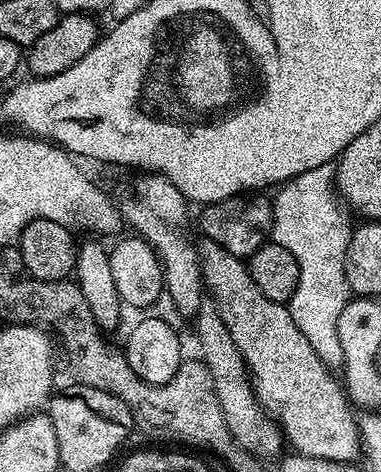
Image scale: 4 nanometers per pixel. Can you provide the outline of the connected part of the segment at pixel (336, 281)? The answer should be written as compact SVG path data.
M306 170L277 192L280 193L274 196L272 206L271 239L290 250L300 267L298 286L287 303L288 312L324 365L343 365L342 342L338 342L336 323L338 314L342 314L350 299L344 269L353 229L353 225L348 224L349 213L338 195L333 173L328 170Z

